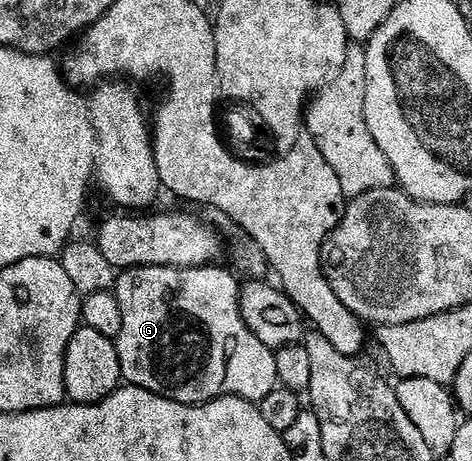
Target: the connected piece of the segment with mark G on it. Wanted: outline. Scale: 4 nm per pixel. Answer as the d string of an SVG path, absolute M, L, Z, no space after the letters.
M221 265L208 267L131 267L122 270L117 276L115 294L119 301L119 309L123 309L123 329L115 340L118 351L119 365L121 366L122 380L128 386L147 389L151 393L161 395L176 403L209 403L212 399L222 399L225 395L234 395L240 399L247 399L251 403L260 404L267 393L277 390L277 370L275 369L274 348L263 345L241 316L241 287L237 279L229 271L224 271Z

